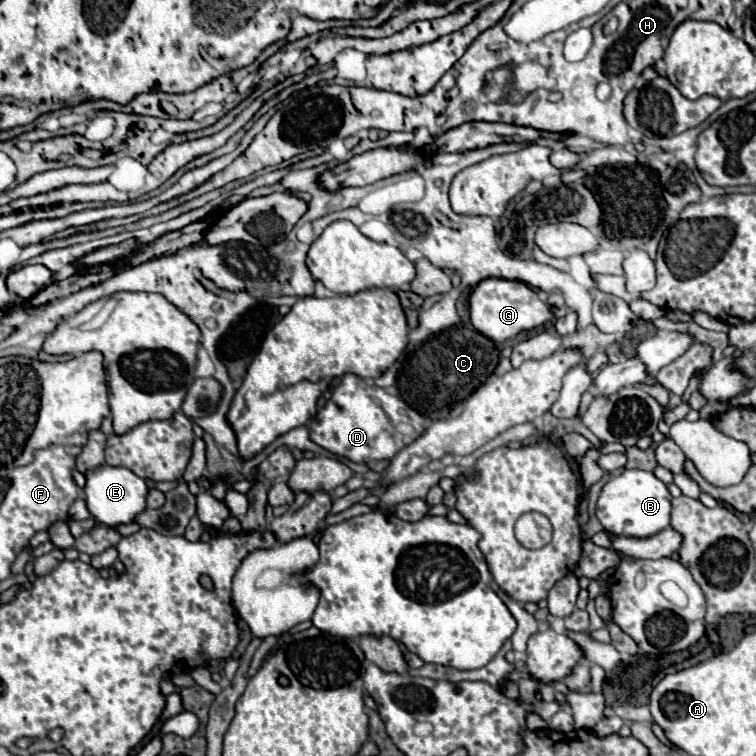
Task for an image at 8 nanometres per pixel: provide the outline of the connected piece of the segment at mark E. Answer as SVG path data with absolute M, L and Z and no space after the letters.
M99 466L95 470L85 472L85 502L91 512L91 516L109 528L117 528L121 524L131 524L137 514L141 514L147 508L147 482L139 478L129 468L115 468L115 466Z

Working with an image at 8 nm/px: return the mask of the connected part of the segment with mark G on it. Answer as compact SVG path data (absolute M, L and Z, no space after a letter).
M481 280L481 284L475 286L471 298L469 298L469 310L471 310L471 324L475 330L491 338L495 344L501 344L509 338L517 338L521 334L531 334L537 328L555 324L555 314L551 306L519 280Z

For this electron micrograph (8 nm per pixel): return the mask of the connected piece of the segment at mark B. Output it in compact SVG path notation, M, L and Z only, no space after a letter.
M623 470L609 480L597 500L597 518L607 532L625 538L649 538L665 530L671 520L671 494L667 486L645 470Z

